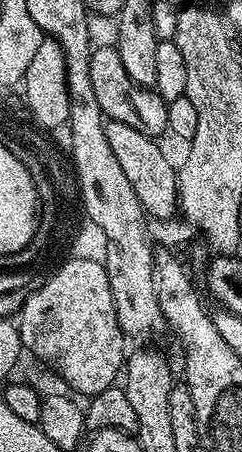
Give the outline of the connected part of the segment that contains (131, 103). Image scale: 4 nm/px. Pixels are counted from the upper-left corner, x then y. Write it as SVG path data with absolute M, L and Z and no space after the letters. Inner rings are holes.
M114 46L92 47L89 75L93 81L97 106L101 106L107 120L125 122L125 126L133 126L133 130L141 130L141 134L152 138L159 138L159 135L167 132L167 101L151 88L143 88L132 82L125 71L125 62L121 62L119 52Z

